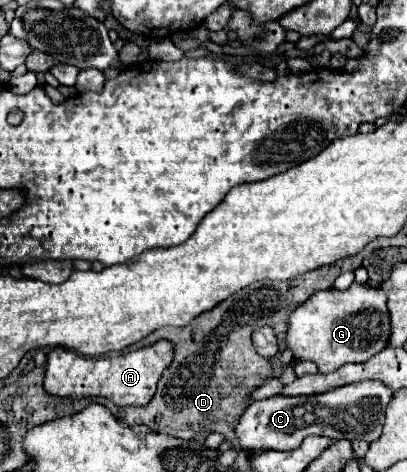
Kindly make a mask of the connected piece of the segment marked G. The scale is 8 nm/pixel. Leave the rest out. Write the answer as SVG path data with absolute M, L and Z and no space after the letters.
M352 282L346 290L322 290L312 294L308 302L290 314L290 328L286 346L294 352L296 360L312 360L322 374L334 372L340 366L354 362L368 362L382 352L390 340L390 312L388 298L382 288Z

